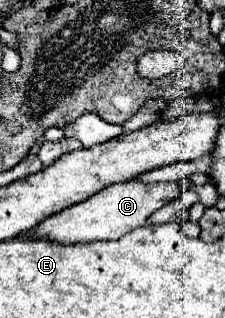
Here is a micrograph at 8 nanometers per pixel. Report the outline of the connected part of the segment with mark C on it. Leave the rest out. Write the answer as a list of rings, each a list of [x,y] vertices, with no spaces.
[[[182,177],[178,181],[166,181],[166,183],[144,183],[140,179],[130,179],[118,185],[110,185],[96,195],[88,197],[84,203],[72,205],[64,209],[62,213],[56,213],[42,221],[36,229],[36,237],[60,241],[60,243],[80,243],[80,241],[110,241],[110,239],[120,239],[122,235],[130,233],[132,229],[146,225],[148,217],[158,211],[162,205],[172,203],[176,199],[176,189],[178,197],[190,187],[190,177]]]

